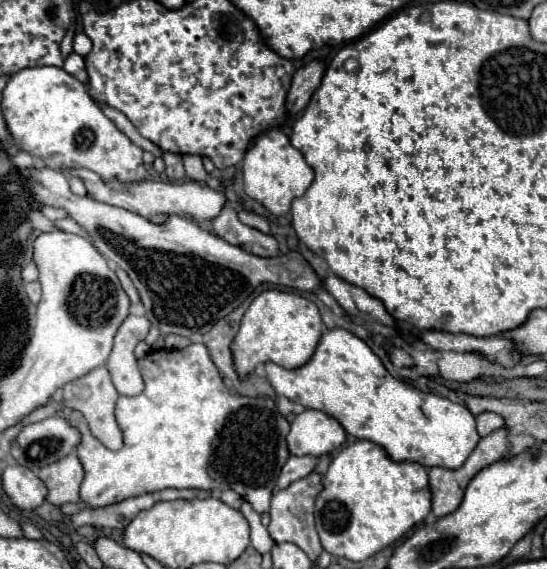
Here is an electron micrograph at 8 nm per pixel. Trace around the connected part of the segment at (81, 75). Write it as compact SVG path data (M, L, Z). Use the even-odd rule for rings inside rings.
M72 52L72 54L66 58L66 62L64 62L62 68L64 68L66 72L70 72L74 78L78 78L80 82L86 82L86 78L88 78L86 68L84 68L84 58L78 56L76 52Z

